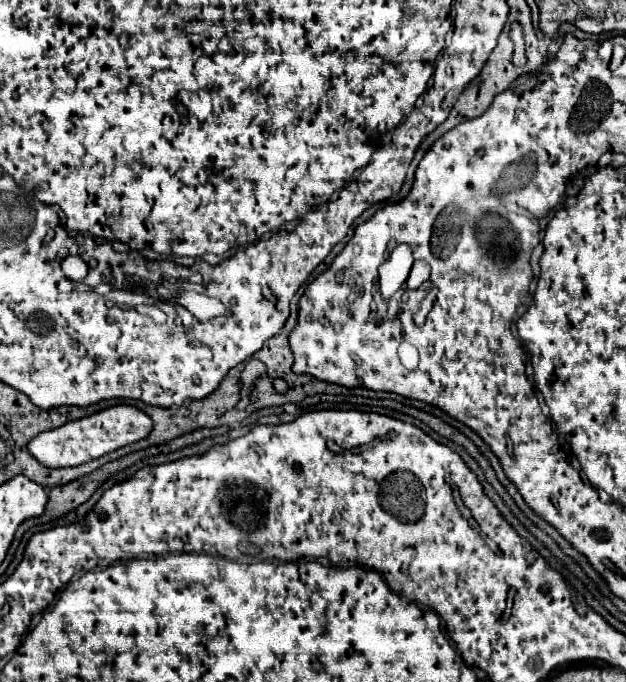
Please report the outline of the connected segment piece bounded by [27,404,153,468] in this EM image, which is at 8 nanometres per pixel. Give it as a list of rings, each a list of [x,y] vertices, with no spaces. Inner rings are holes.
[[[119,404],[107,410],[101,410],[97,414],[91,414],[83,420],[73,420],[71,424],[65,424],[63,428],[41,432],[27,444],[27,448],[31,456],[47,468],[69,468],[69,466],[79,466],[99,456],[105,456],[127,444],[139,442],[149,436],[151,428],[153,428],[153,422],[145,412],[129,404]]]

